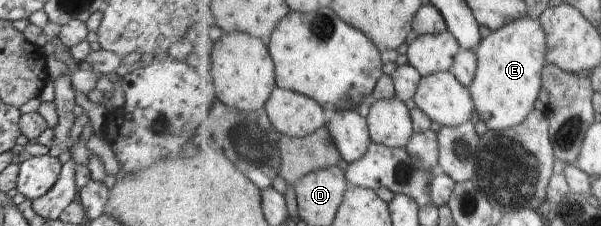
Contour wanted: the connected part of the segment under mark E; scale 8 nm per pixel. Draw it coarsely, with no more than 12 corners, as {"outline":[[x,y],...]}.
{"outline":[[492,32],[472,84],[489,130],[523,124],[543,94],[548,32]]}

